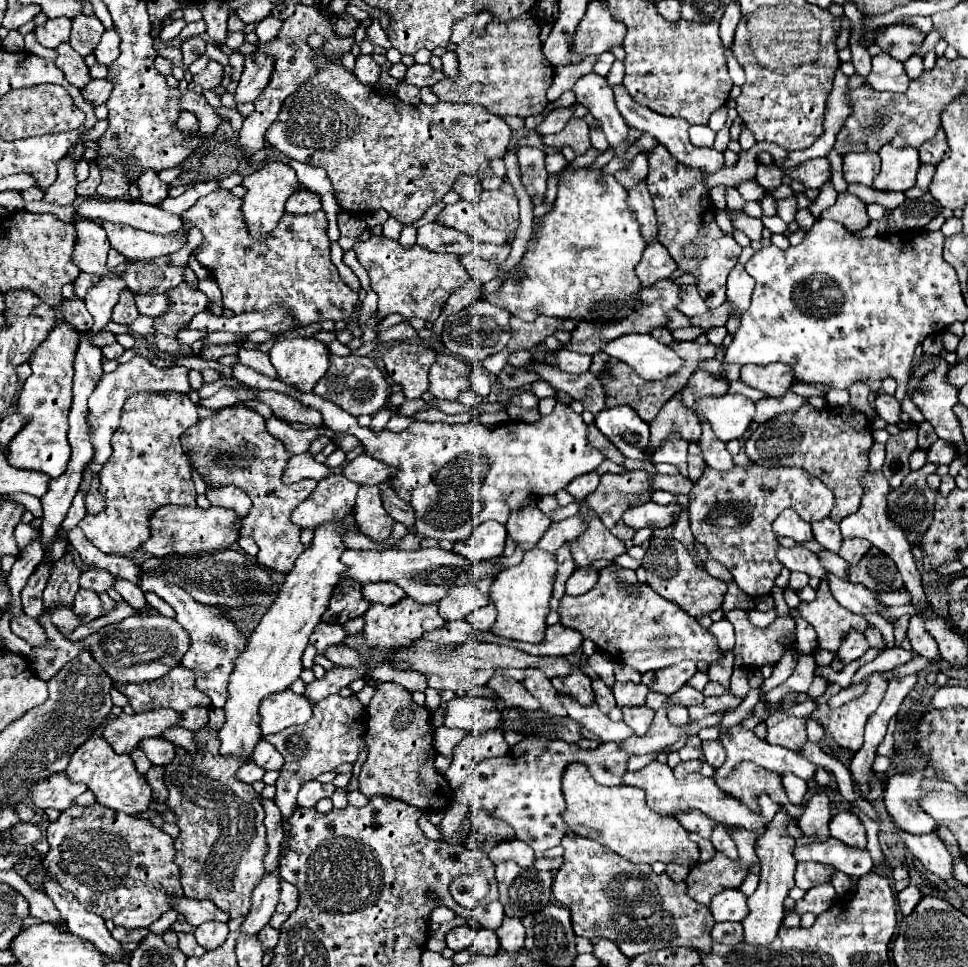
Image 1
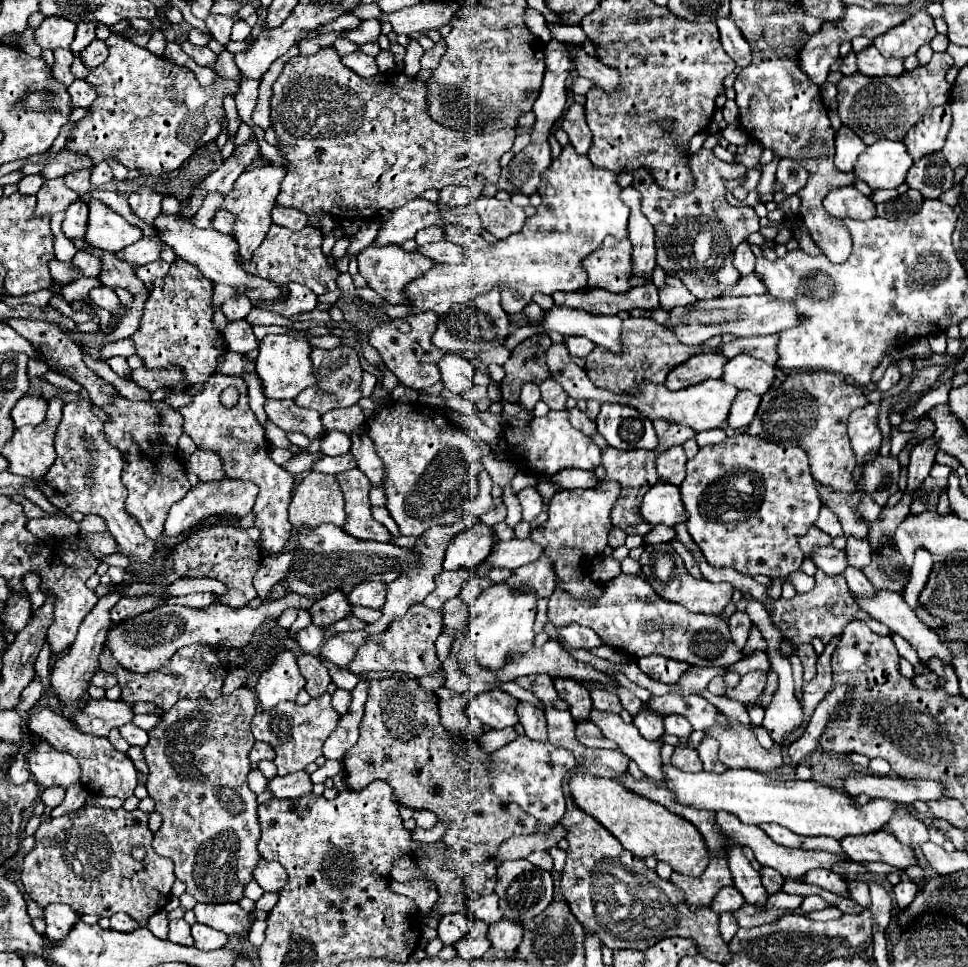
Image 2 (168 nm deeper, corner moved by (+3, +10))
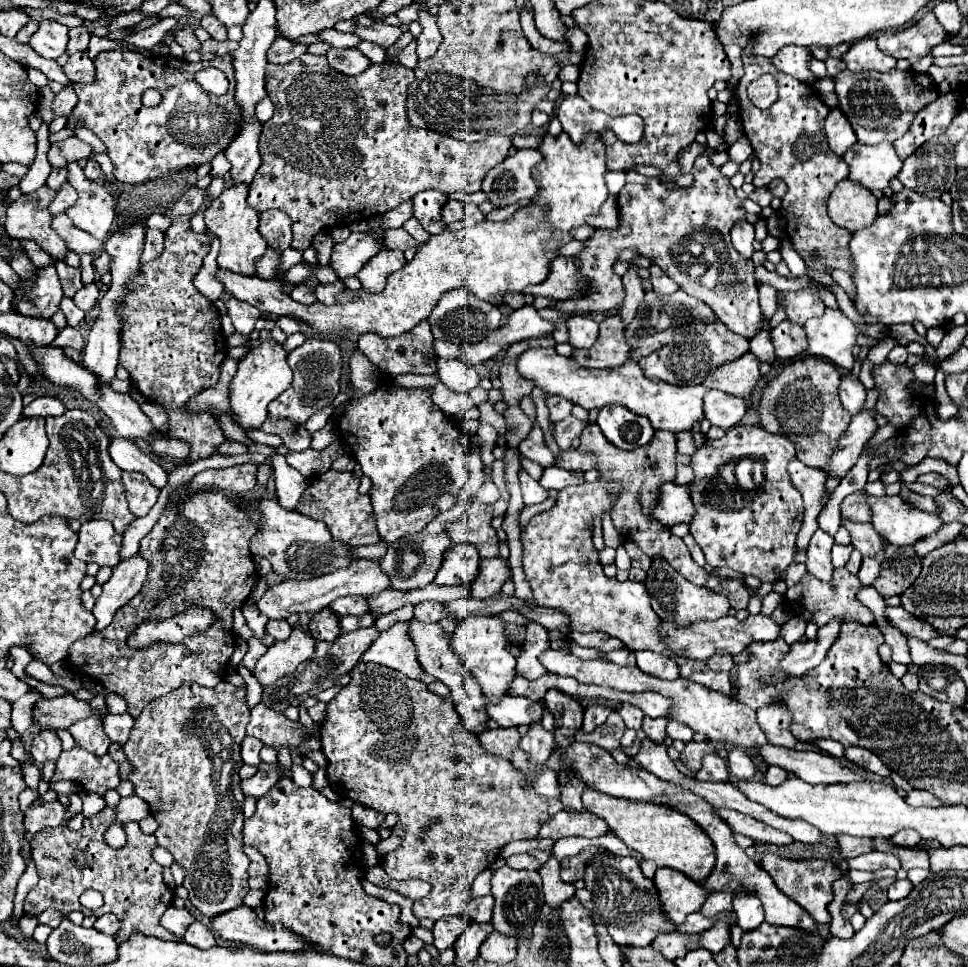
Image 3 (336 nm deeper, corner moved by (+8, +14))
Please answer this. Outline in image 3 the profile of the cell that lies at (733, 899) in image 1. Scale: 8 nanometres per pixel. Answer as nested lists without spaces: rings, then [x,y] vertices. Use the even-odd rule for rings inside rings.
[[[710,892],[700,912],[704,916],[714,916],[718,912],[728,912],[728,910],[732,910],[732,894],[730,892]]]

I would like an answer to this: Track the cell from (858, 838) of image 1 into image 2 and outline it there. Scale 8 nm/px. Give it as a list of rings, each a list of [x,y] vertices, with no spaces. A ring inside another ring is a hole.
[[[887,830],[873,832],[873,836],[847,836],[845,840],[841,840],[841,846],[855,862],[879,860],[901,870],[917,864],[913,848],[897,842],[897,838]]]

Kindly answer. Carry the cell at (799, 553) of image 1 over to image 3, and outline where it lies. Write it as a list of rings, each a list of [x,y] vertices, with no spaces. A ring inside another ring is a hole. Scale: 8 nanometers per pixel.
[[[836,544],[832,548],[832,564],[834,564],[834,568],[842,568],[848,562],[850,552],[852,552],[852,546],[838,546]]]

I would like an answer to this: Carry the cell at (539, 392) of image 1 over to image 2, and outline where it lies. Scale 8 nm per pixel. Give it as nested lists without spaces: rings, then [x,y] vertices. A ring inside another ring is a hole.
[[[525,384],[525,388],[521,390],[521,400],[519,400],[519,404],[521,404],[525,410],[533,410],[537,402],[539,402],[539,386],[535,386],[535,384]]]

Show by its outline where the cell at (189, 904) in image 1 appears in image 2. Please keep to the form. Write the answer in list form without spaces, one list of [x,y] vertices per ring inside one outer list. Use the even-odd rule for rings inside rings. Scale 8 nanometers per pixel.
[[[197,904],[193,912],[197,916],[197,922],[225,932],[227,936],[249,936],[251,914],[245,912],[239,904]]]

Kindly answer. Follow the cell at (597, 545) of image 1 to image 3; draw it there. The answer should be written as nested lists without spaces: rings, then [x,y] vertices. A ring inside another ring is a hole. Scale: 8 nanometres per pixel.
[[[602,480],[596,482],[586,482],[580,486],[568,486],[564,490],[560,490],[556,504],[546,510],[536,514],[528,526],[522,530],[520,534],[520,542],[524,548],[522,554],[522,564],[524,564],[524,574],[526,580],[532,586],[534,598],[538,606],[548,606],[548,608],[562,608],[570,618],[572,618],[572,628],[574,630],[584,630],[584,632],[592,632],[592,630],[602,630],[610,636],[620,638],[630,650],[654,650],[656,653],[664,654],[681,667],[680,676],[701,684],[720,692],[724,696],[730,696],[730,674],[729,673],[713,673],[706,670],[706,662],[697,660],[686,660],[683,656],[674,654],[671,650],[662,648],[662,642],[658,638],[658,616],[650,606],[650,596],[646,592],[644,582],[618,582],[616,578],[606,578],[602,572],[602,566],[598,562],[598,550],[592,544],[592,530],[590,526],[594,524],[594,520],[602,518],[606,512],[612,510],[612,504],[616,502],[616,494],[620,494],[620,484],[604,484]]]

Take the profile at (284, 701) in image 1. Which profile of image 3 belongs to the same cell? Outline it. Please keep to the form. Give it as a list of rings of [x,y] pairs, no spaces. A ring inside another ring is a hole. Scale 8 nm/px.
[[[298,624],[284,642],[274,642],[268,652],[258,660],[252,674],[262,688],[276,684],[280,678],[292,674],[298,664],[308,660],[314,652],[314,638],[308,636]]]

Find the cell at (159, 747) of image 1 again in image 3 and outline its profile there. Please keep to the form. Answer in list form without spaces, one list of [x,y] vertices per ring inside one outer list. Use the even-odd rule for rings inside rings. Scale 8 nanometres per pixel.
[[[108,714],[108,716],[104,716],[104,732],[110,736],[112,742],[118,742],[118,744],[124,744],[130,738],[132,724],[134,724],[134,720],[130,714],[120,714],[120,716]]]

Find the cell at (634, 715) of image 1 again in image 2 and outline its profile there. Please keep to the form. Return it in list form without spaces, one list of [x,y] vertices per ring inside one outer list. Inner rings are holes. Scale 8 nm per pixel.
[[[647,708],[637,718],[633,718],[633,724],[639,728],[639,732],[645,740],[659,740],[665,734],[663,718],[653,716],[653,712],[649,712]]]

